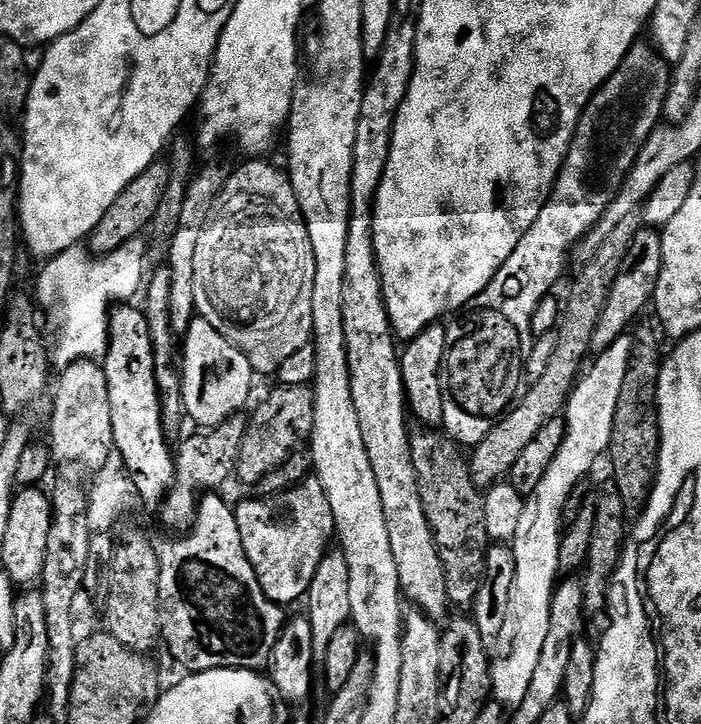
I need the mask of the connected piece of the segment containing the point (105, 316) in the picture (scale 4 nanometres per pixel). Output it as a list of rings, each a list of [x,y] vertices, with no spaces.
[[[141,239],[130,240],[118,250],[104,257],[90,257],[87,249],[80,244],[67,247],[64,252],[51,257],[48,264],[40,272],[36,280],[34,300],[41,309],[49,308],[56,312],[56,349],[52,348],[50,360],[57,369],[63,370],[75,364],[77,360],[99,361],[108,348],[109,313],[112,305],[124,304],[131,301],[131,296],[139,295],[145,274],[143,272],[143,258],[147,245]]]

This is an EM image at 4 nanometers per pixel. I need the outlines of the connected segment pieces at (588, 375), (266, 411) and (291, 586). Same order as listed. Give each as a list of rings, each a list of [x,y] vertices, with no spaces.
[[[631,335],[619,336],[605,352],[599,353],[591,361],[590,367],[577,380],[568,407],[562,413],[564,422],[564,437],[558,454],[554,454],[554,462],[542,474],[542,482],[532,491],[524,502],[522,518],[518,518],[518,530],[512,535],[510,547],[514,554],[514,582],[510,582],[510,602],[506,602],[506,622],[502,622],[502,634],[498,637],[500,657],[491,661],[490,692],[500,704],[515,706],[522,702],[526,690],[530,688],[530,678],[538,666],[538,657],[542,654],[542,645],[546,642],[546,630],[550,626],[550,602],[556,593],[558,577],[561,575],[558,562],[558,546],[562,535],[562,525],[565,523],[564,507],[572,492],[581,486],[580,479],[596,464],[599,456],[603,457],[610,446],[610,438],[614,430],[614,410],[618,410],[618,397],[622,395],[622,382],[626,382],[626,370],[632,362],[634,343]]]
[[[276,386],[276,389],[256,408],[256,413],[250,416],[245,436],[241,440],[241,452],[238,454],[235,479],[240,479],[247,486],[253,486],[260,479],[266,478],[272,471],[278,470],[301,447],[300,440],[307,441],[314,426],[314,398],[312,389],[308,386]]]
[[[307,478],[284,492],[251,499],[237,503],[234,511],[246,558],[254,566],[266,598],[281,606],[303,601],[318,562],[328,555],[328,543],[336,536],[334,514],[320,481]]]

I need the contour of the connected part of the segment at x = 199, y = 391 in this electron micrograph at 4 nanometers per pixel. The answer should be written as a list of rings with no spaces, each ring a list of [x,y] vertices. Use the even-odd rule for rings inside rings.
[[[193,318],[182,336],[183,411],[201,429],[219,427],[232,415],[239,413],[252,392],[254,373],[250,362],[216,329],[208,318]]]

